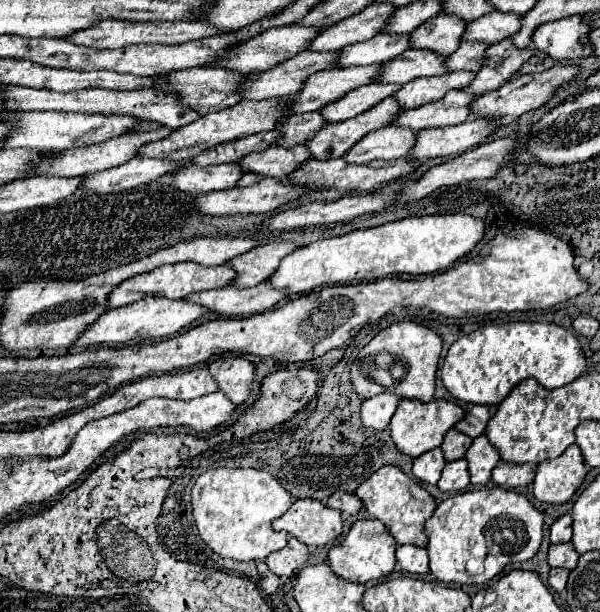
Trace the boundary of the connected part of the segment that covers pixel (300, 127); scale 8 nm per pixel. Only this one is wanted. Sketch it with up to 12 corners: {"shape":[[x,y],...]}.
{"shape":[[321,111],[285,117],[281,147],[301,145],[323,129]]}

